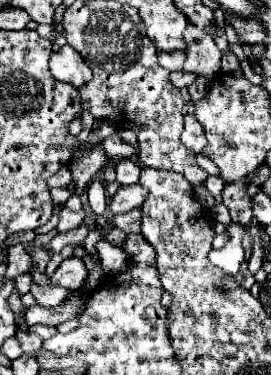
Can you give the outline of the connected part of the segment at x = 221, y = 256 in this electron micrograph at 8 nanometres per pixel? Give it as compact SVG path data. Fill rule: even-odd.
M231 222L228 228L230 239L225 243L225 247L214 250L208 255L208 259L214 266L224 270L227 274L234 276L239 272L239 265L245 259L245 251L241 247L241 227L237 223Z

